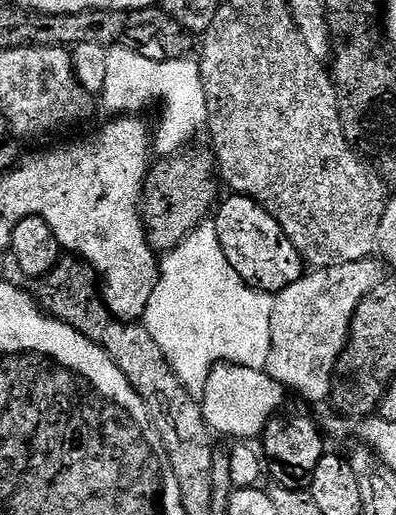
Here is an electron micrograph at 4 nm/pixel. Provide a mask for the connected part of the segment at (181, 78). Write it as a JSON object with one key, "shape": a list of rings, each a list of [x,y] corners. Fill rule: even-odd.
{"shape":[[[125,47],[111,48],[106,63],[106,85],[99,91],[98,99],[104,102],[112,117],[144,113],[140,111],[161,99],[164,116],[160,119],[160,128],[157,126],[154,131],[154,151],[160,157],[172,157],[183,152],[195,140],[192,138],[208,126],[206,89],[202,85],[200,64],[192,57],[150,61],[150,57],[142,57]]]}

